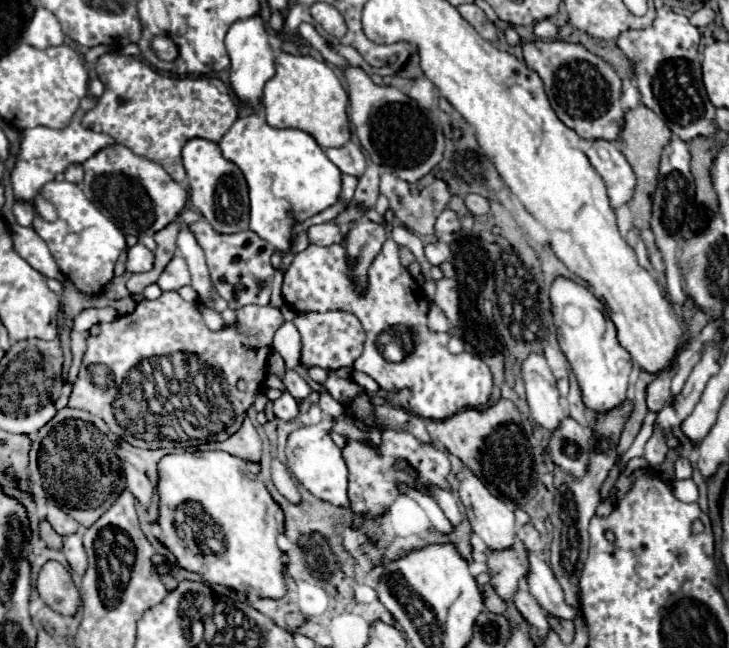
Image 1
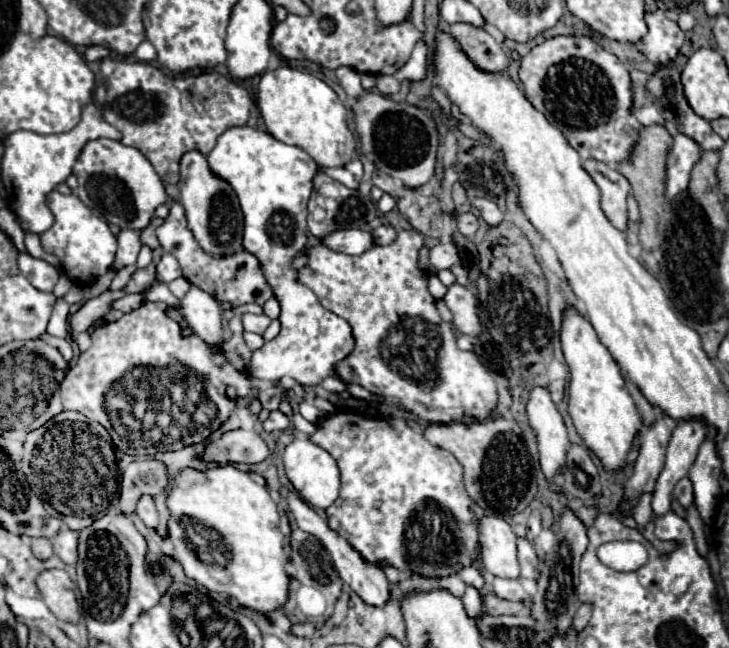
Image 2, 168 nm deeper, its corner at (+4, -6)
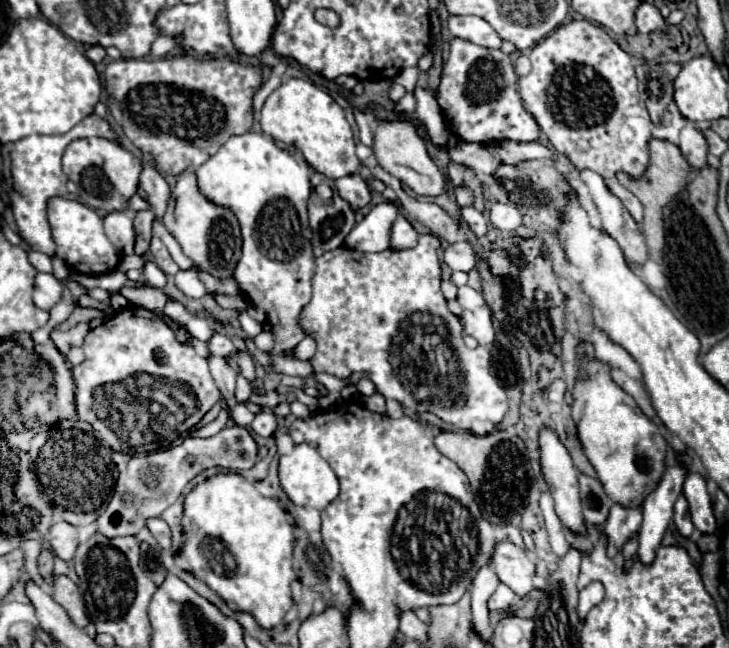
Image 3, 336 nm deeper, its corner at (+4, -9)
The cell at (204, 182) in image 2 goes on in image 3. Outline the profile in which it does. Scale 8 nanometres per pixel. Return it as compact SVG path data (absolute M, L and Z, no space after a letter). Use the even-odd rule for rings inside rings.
M192 171L182 173L170 193L172 193L172 205L170 209L166 209L162 221L166 229L174 235L174 239L180 243L184 255L188 255L202 271L210 273L216 279L232 277L242 247L240 225L234 213L230 213L230 209L222 209L206 201L206 197L202 197L202 193L198 191L196 177Z

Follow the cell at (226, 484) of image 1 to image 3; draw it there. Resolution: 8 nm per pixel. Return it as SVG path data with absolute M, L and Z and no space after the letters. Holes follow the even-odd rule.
M275 457L270 465L268 476L261 481L248 481L244 479L242 475L234 475L234 473L228 473L228 475L214 475L210 479L206 479L204 483L196 485L186 501L184 501L184 517L182 517L182 527L184 527L184 545L180 549L180 555L186 557L188 565L190 565L190 571L200 579L204 581L212 591L216 591L226 603L234 603L240 611L246 611L250 613L256 623L264 629L272 629L276 625L282 623L284 615L288 613L288 609L292 607L293 597L291 592L291 585L295 580L302 581L302 571L300 571L300 563L294 559L294 547L296 547L296 541L298 537L302 537L302 543L304 543L304 535L302 533L320 533L321 527L321 512L313 508L298 507L294 505L286 496L282 490L278 479L278 463L279 457Z

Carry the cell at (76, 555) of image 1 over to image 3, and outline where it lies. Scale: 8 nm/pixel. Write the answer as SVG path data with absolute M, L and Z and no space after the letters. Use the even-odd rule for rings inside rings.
M60 521L50 527L46 539L60 559L70 561L78 547L78 529L66 521Z

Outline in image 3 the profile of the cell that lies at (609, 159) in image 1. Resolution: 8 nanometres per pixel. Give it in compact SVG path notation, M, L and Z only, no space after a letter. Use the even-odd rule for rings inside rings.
M584 169L584 171L580 171L580 179L586 183L594 203L600 209L600 215L604 221L604 231L620 245L620 249L630 265L642 265L648 259L648 247L646 247L642 233L638 231L632 215L624 209L620 199L616 199L606 189L606 183L598 173Z

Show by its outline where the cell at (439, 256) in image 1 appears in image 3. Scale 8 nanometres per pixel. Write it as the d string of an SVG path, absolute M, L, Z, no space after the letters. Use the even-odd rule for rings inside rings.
M460 241L460 243L450 245L444 253L444 261L454 271L472 271L478 263L476 251L468 241Z

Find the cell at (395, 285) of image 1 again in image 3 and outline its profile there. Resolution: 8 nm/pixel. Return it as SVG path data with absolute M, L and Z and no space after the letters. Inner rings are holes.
M420 235L418 247L416 249L408 249L408 251L386 249L382 253L358 253L358 251L352 251L348 247L338 247L334 251L324 253L322 257L316 259L316 275L314 275L314 281L312 281L314 293L312 293L310 303L300 313L300 327L318 345L316 359L314 359L314 369L316 371L324 371L324 373L336 375L340 379L348 379L354 371L366 371L368 379L374 381L376 387L386 397L392 397L392 399L400 401L406 409L414 409L416 413L428 411L428 413L434 413L436 417L440 417L444 423L450 423L450 425L454 425L454 427L458 427L462 431L470 431L474 435L488 435L488 433L492 433L498 427L498 423L508 413L508 397L506 397L506 391L502 389L502 385L498 383L498 379L490 371L490 353L488 353L488 349L484 349L484 347L468 349L464 345L460 317L456 317L454 313L450 313L448 303L446 303L446 299L442 295L442 289L440 289L440 283L442 283L442 265L440 265L440 259L436 255L438 249L440 249L440 239L436 235Z

